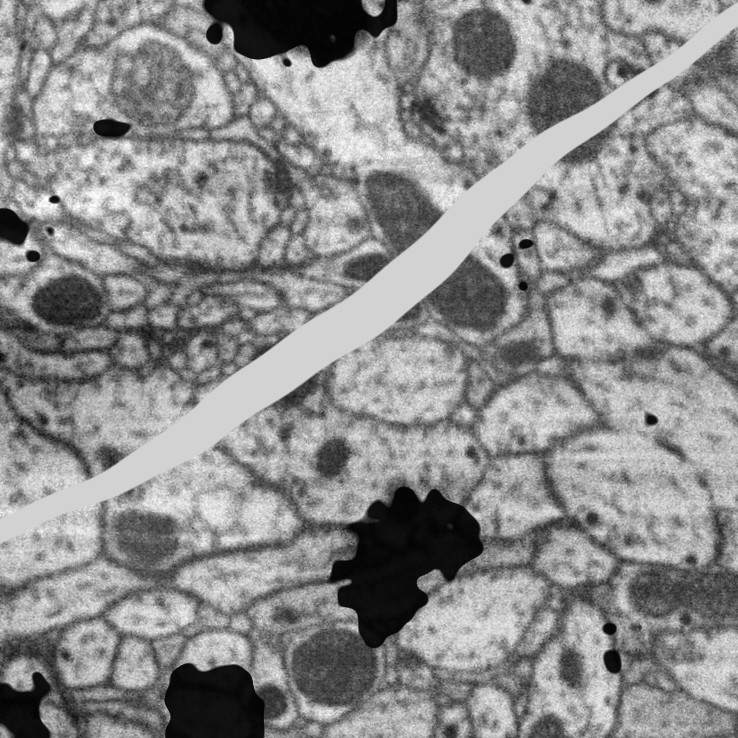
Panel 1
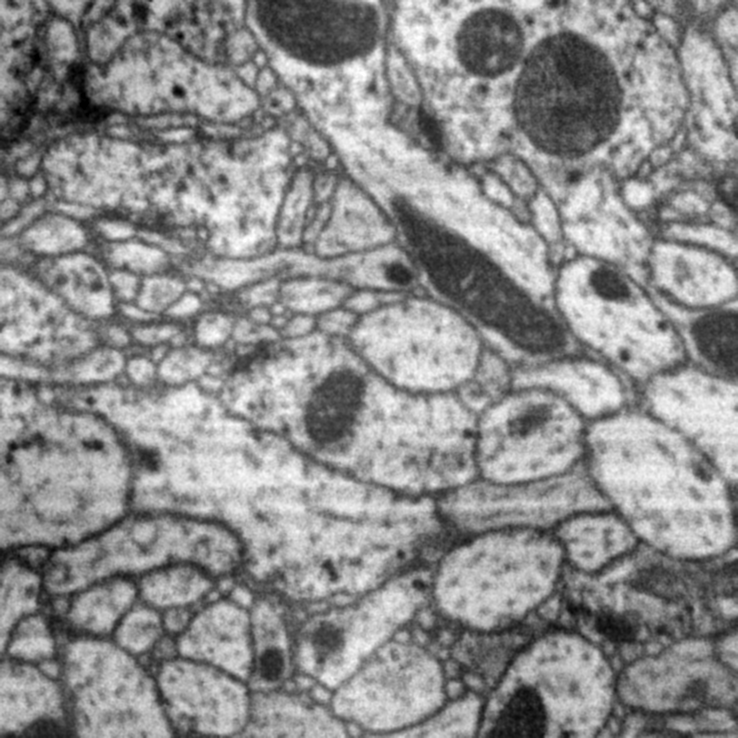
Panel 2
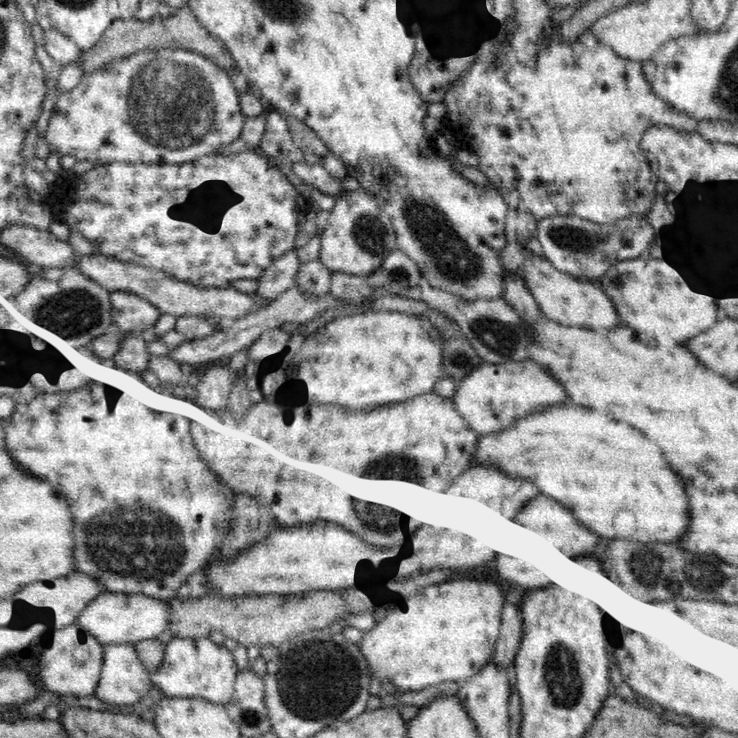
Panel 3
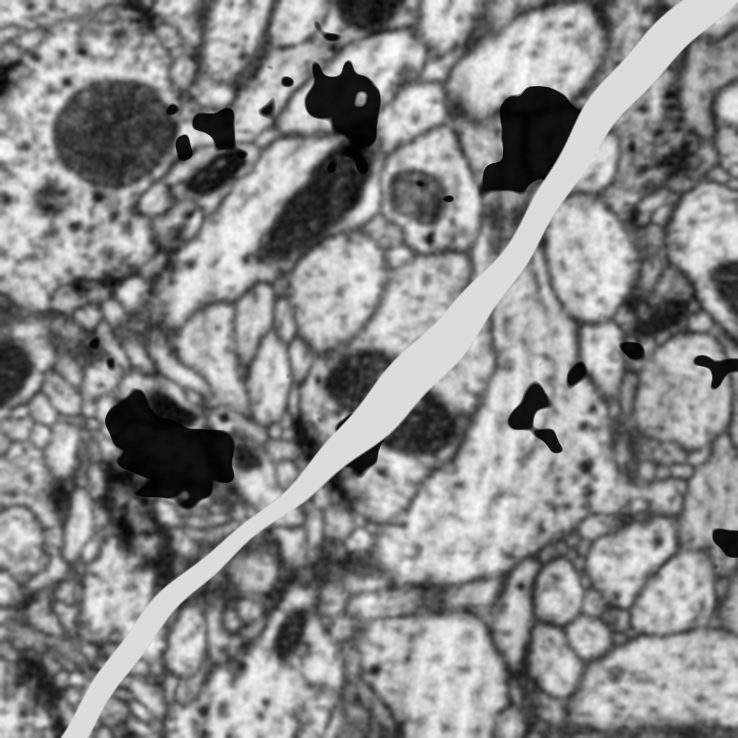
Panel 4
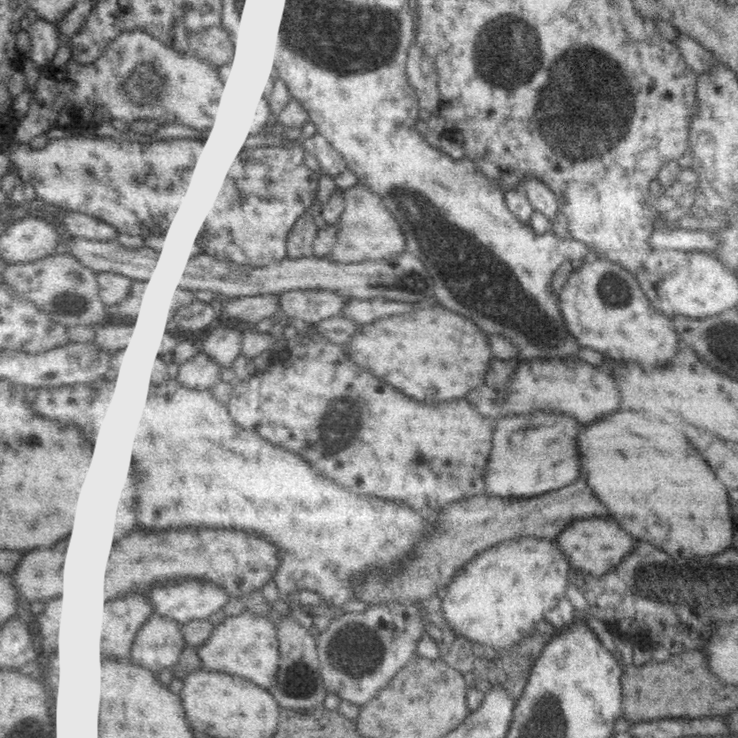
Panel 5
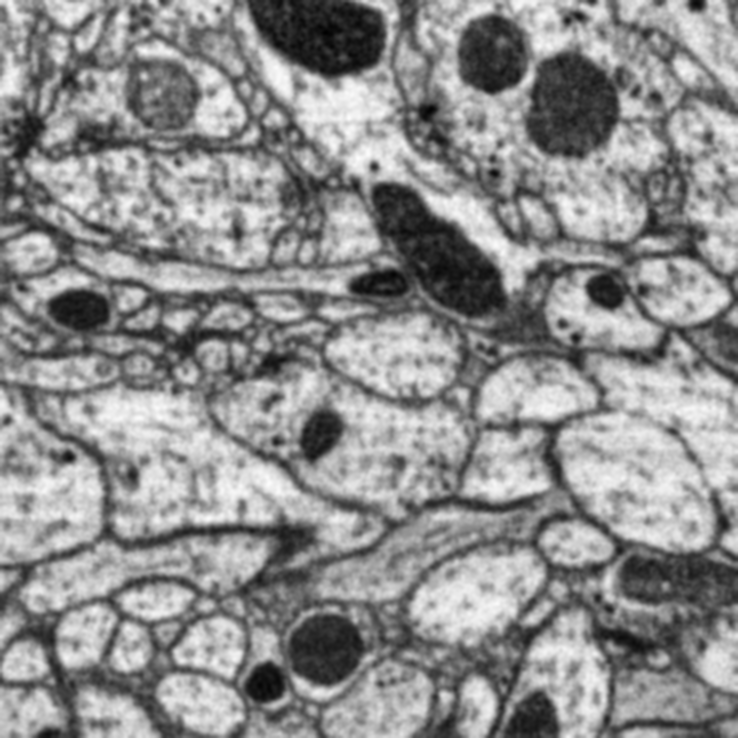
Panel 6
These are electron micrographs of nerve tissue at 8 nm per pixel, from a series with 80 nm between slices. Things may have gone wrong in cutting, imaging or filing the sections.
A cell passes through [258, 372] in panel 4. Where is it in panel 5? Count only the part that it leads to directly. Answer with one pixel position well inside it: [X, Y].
[314, 306]

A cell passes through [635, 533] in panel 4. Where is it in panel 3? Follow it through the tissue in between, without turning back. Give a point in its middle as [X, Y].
[199, 669]

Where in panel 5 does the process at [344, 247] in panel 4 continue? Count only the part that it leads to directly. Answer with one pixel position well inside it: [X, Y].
[434, 356]

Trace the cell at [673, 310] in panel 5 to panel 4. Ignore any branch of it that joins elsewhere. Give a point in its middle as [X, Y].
[299, 10]

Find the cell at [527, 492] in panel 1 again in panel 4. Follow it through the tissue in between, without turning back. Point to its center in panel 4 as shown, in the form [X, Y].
[428, 189]

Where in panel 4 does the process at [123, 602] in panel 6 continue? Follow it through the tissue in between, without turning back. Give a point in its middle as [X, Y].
[558, 597]

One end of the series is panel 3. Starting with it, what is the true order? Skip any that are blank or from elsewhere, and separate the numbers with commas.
3, 1, 6, 5, 2, 4

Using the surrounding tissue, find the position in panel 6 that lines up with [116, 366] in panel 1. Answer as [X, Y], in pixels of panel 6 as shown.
[124, 377]

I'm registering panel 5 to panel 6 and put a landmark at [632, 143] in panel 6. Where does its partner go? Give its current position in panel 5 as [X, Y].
[645, 146]

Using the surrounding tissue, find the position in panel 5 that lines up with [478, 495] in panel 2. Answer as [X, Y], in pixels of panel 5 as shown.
[495, 499]

